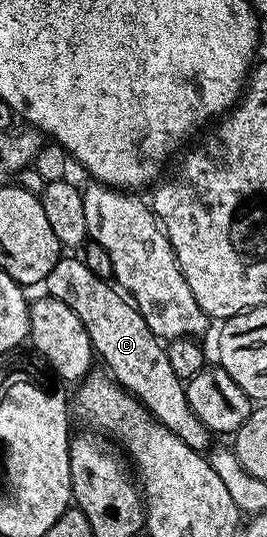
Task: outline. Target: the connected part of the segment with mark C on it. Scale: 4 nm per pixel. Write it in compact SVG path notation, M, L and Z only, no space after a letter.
M63 257L58 260L52 273L48 273L44 291L56 301L64 301L64 305L68 305L68 309L72 309L72 313L76 313L76 317L80 317L90 338L90 344L94 347L95 356L101 362L102 359L106 362L105 370L109 372L114 382L119 383L125 391L129 391L135 399L139 399L150 410L154 419L160 421L160 425L164 425L172 433L176 433L176 437L180 437L180 441L184 441L184 445L188 445L194 451L205 452L207 450L206 446L212 439L211 432L207 431L204 421L200 421L200 417L196 417L196 413L192 413L192 405L188 405L184 381L180 377L176 377L176 372L172 370L165 346L160 342L158 336L152 333L152 329L148 329L144 317L140 317L138 308L117 286L96 277L96 273L92 273L92 269L88 269L88 265L84 265L81 258Z

